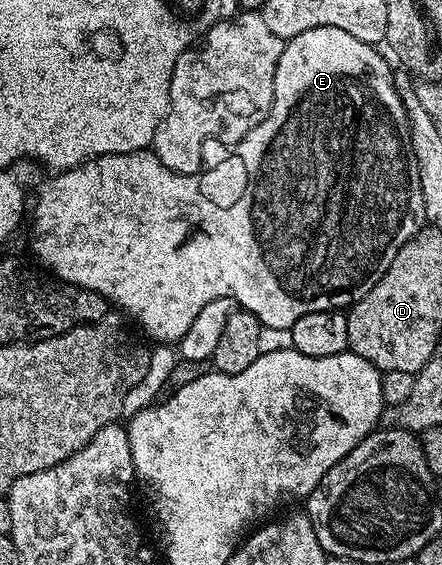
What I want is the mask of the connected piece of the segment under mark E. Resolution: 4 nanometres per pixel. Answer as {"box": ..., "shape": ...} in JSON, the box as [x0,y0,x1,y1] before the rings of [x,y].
{"box":[32,27,426,343],"shape":[[[314,27],[310,31],[302,31],[302,35],[287,38],[282,55],[278,59],[278,67],[274,71],[276,94],[272,100],[268,117],[262,119],[262,123],[258,123],[258,127],[254,127],[237,142],[237,146],[232,151],[234,153],[230,154],[227,159],[220,160],[208,171],[206,169],[199,173],[175,173],[167,169],[156,158],[155,153],[148,149],[140,149],[136,153],[115,153],[114,155],[97,157],[77,165],[74,169],[57,172],[53,176],[56,178],[41,191],[40,198],[36,201],[36,218],[32,221],[32,249],[36,252],[37,259],[49,269],[45,270],[53,278],[94,291],[98,295],[105,297],[109,306],[115,307],[121,314],[127,315],[134,321],[136,317],[137,322],[135,321],[135,324],[137,326],[140,324],[144,328],[145,334],[143,333],[143,336],[145,338],[153,337],[153,342],[156,343],[179,343],[182,335],[186,335],[186,330],[190,327],[190,323],[194,323],[194,319],[198,319],[198,311],[202,311],[202,307],[206,307],[206,303],[214,303],[214,299],[222,299],[223,297],[232,298],[239,308],[245,309],[247,313],[254,314],[265,329],[291,329],[294,323],[298,323],[298,319],[302,319],[302,315],[310,315],[310,311],[347,310],[353,301],[362,299],[368,294],[370,287],[374,287],[374,283],[378,283],[378,279],[390,267],[390,263],[394,263],[394,255],[398,255],[400,248],[422,228],[426,221],[424,204],[422,203],[422,183],[418,175],[418,163],[412,160],[412,130],[408,127],[408,113],[404,110],[404,101],[401,100],[400,90],[396,87],[394,69],[388,66],[387,59],[379,53],[380,51],[377,46],[362,43],[362,39],[354,39],[354,35],[350,35],[347,31],[341,31],[338,27]]]}

